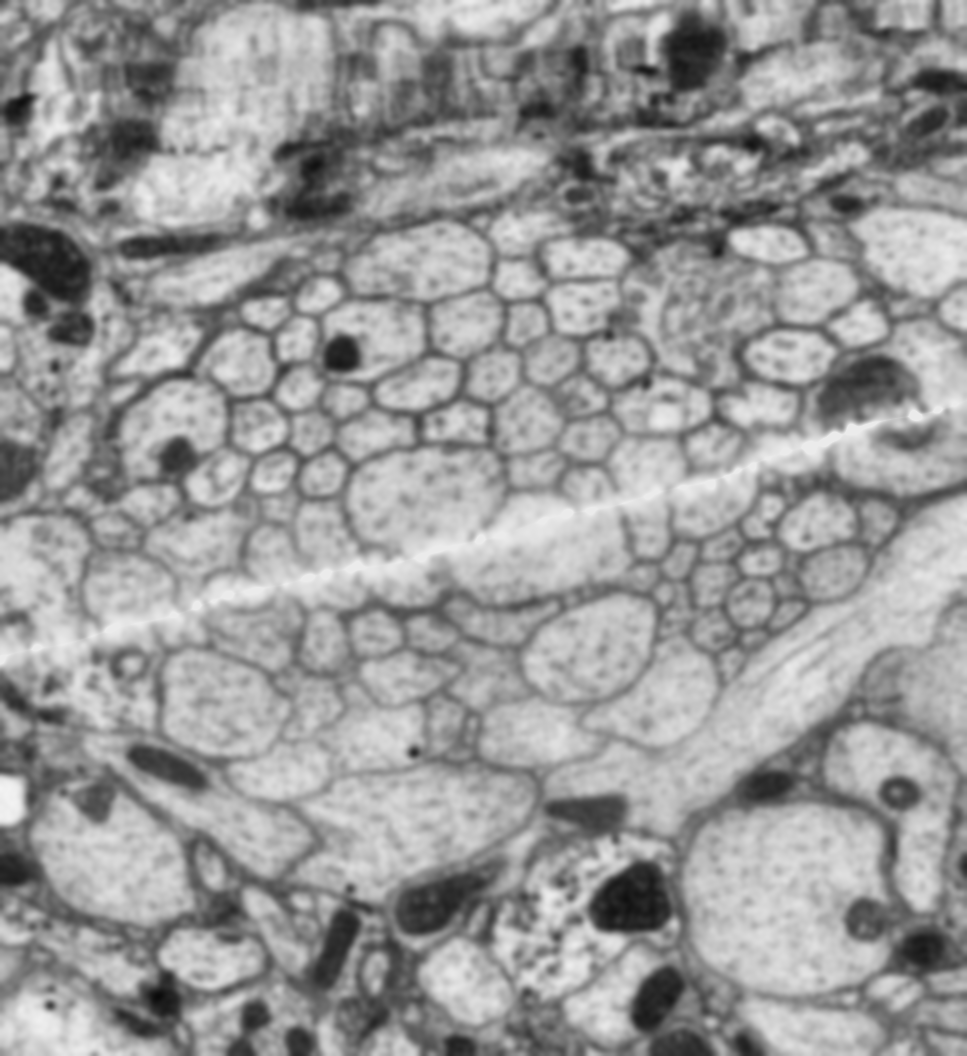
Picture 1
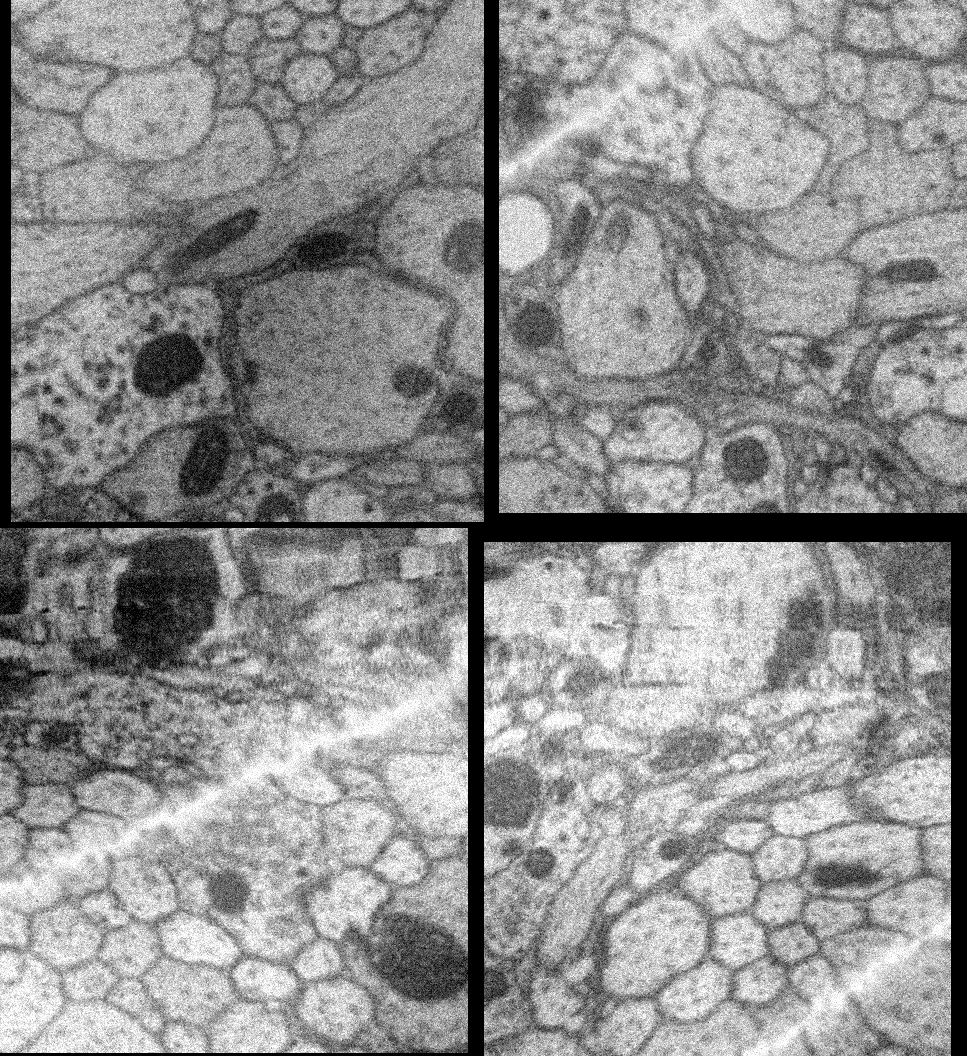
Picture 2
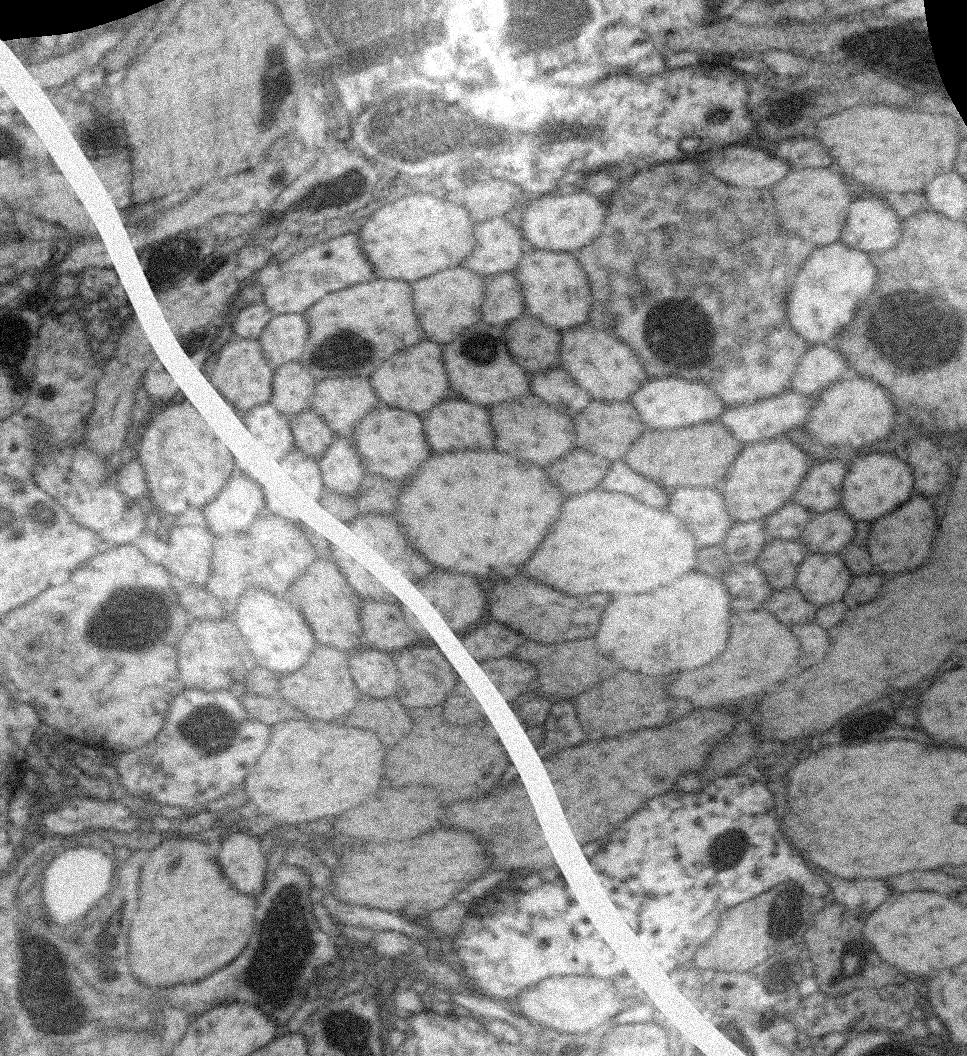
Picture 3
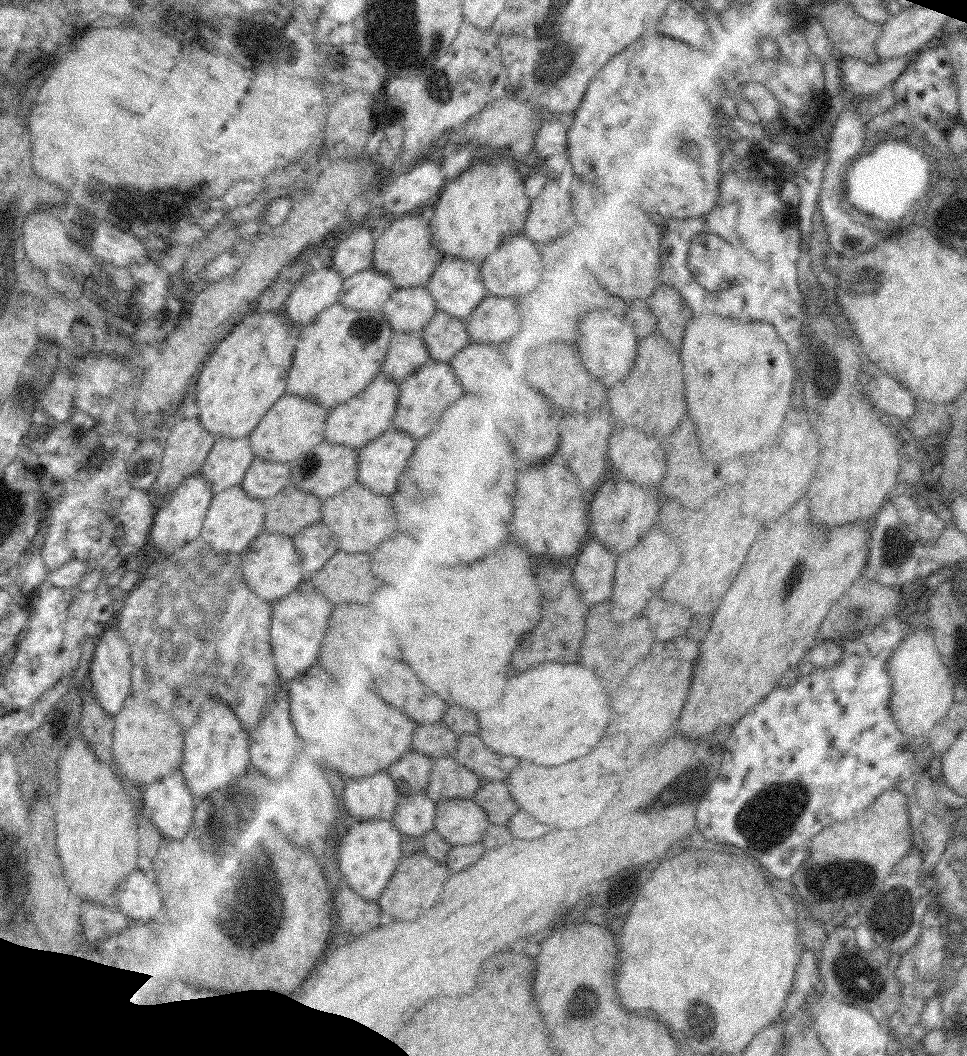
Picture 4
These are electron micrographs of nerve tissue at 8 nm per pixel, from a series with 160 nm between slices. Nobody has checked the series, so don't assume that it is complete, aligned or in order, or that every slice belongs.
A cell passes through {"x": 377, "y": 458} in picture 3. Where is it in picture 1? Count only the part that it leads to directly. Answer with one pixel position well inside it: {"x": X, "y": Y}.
{"x": 371, "y": 433}

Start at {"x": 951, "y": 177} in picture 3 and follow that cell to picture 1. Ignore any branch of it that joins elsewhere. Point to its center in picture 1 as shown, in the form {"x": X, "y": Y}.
{"x": 966, "y": 318}

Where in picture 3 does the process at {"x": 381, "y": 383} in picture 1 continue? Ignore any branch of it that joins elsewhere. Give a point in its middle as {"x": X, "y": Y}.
{"x": 409, "y": 382}

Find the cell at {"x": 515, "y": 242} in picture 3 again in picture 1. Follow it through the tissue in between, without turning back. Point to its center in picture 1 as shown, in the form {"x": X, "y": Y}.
{"x": 517, "y": 280}

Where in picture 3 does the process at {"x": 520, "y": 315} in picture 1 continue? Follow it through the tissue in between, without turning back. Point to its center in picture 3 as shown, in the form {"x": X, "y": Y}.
{"x": 503, "y": 297}

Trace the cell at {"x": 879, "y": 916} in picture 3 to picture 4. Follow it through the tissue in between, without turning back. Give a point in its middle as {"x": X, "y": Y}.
{"x": 859, "y": 1044}

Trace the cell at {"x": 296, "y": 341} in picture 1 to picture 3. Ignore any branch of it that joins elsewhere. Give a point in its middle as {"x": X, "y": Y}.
{"x": 282, "y": 340}

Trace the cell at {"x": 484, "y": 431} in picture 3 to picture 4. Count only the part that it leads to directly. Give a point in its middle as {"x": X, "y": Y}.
{"x": 382, "y": 460}

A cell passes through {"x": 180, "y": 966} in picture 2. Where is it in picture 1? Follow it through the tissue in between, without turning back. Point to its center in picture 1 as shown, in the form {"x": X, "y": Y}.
{"x": 642, "y": 469}

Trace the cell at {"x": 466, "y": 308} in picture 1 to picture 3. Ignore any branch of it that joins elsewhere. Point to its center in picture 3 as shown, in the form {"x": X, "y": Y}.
{"x": 444, "y": 302}

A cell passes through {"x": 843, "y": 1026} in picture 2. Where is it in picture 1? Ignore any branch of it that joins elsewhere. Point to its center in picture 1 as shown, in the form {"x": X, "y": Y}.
{"x": 319, "y": 529}

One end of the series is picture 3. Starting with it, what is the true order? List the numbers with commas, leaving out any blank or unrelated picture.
3, 2, 4, 1

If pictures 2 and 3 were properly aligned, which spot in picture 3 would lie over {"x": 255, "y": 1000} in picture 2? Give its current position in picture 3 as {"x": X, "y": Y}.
{"x": 742, "y": 438}

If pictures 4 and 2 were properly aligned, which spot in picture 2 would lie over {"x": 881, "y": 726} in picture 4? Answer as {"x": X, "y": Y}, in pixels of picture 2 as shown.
{"x": 48, "y": 445}

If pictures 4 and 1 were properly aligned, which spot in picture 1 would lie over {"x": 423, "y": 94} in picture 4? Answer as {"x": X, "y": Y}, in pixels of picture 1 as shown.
{"x": 94, "y": 316}

